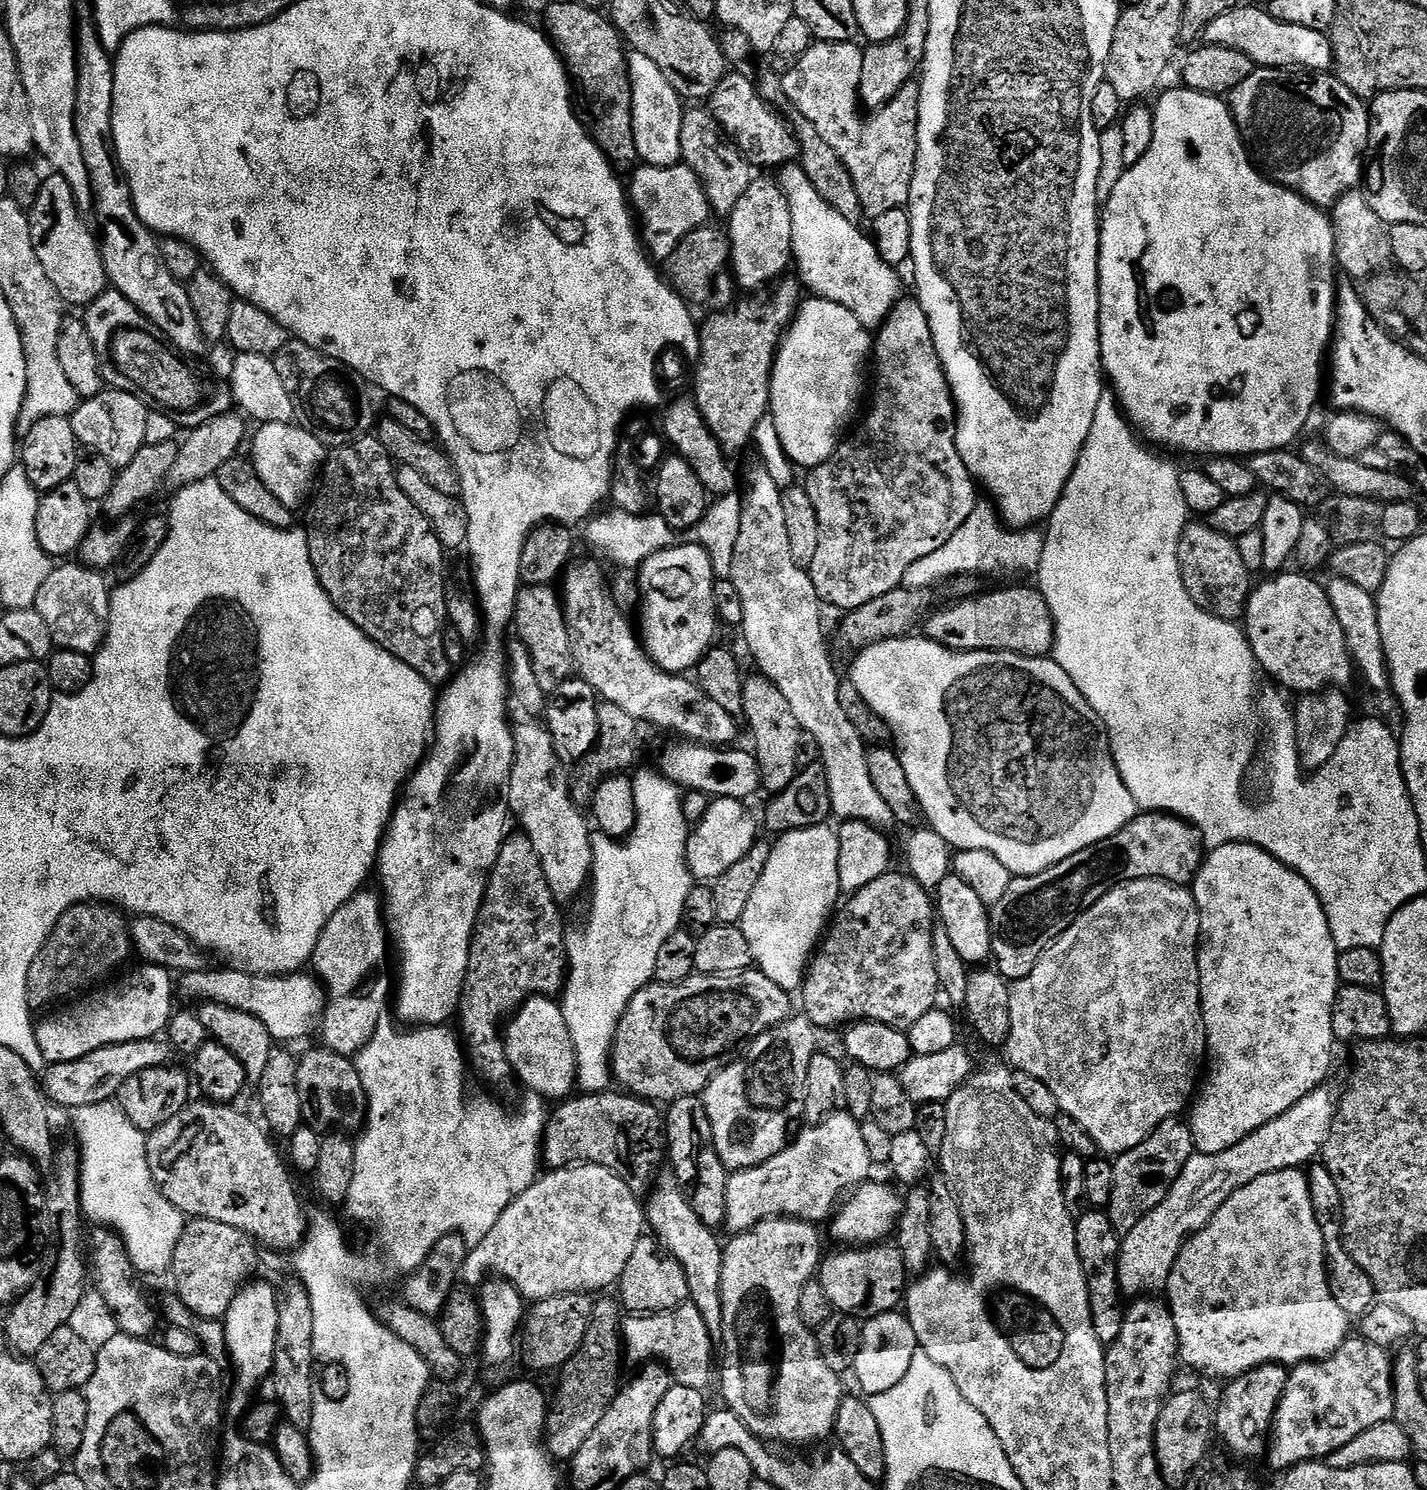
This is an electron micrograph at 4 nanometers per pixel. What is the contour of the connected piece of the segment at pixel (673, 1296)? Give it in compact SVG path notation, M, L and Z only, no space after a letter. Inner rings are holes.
M644 1234L634 1247L619 1278L619 1288L619 1303L632 1314L671 1314L690 1300L686 1270L682 1270L678 1258L674 1258L674 1254L670 1254L652 1234Z

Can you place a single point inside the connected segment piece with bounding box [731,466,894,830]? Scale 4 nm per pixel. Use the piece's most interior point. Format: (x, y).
(782, 627)

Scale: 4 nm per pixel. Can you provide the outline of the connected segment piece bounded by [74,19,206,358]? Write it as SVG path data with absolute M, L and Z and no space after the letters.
M81 19L76 30L76 65L78 98L74 126L78 146L82 146L82 162L86 162L86 170L90 174L94 213L96 212L97 218L100 219L100 251L104 254L104 269L111 287L122 293L177 353L188 358L200 355L203 357L206 341L202 334L202 326L198 326L194 306L190 306L187 287L176 280L174 274L170 274L170 270L166 270L157 233L149 230L142 218L138 218L128 180L116 162L116 147L112 133L116 66L113 53L100 43L100 36L91 19Z

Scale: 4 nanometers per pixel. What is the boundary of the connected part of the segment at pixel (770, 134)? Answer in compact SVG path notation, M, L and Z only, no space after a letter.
M732 70L725 75L710 97L710 111L720 123L724 135L743 152L745 158L757 169L773 168L793 163L800 155L800 147L791 127L773 105L760 97L760 91L747 76Z

